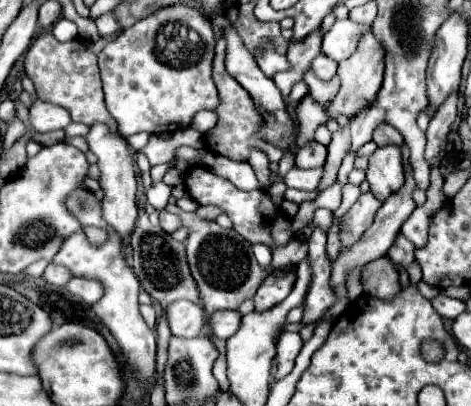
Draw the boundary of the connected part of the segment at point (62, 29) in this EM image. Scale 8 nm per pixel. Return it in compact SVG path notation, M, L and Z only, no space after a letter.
M60 18L54 26L52 26L52 34L58 38L58 40L70 40L74 36L78 36L78 30L76 30L76 24L72 20L66 20L66 18Z

